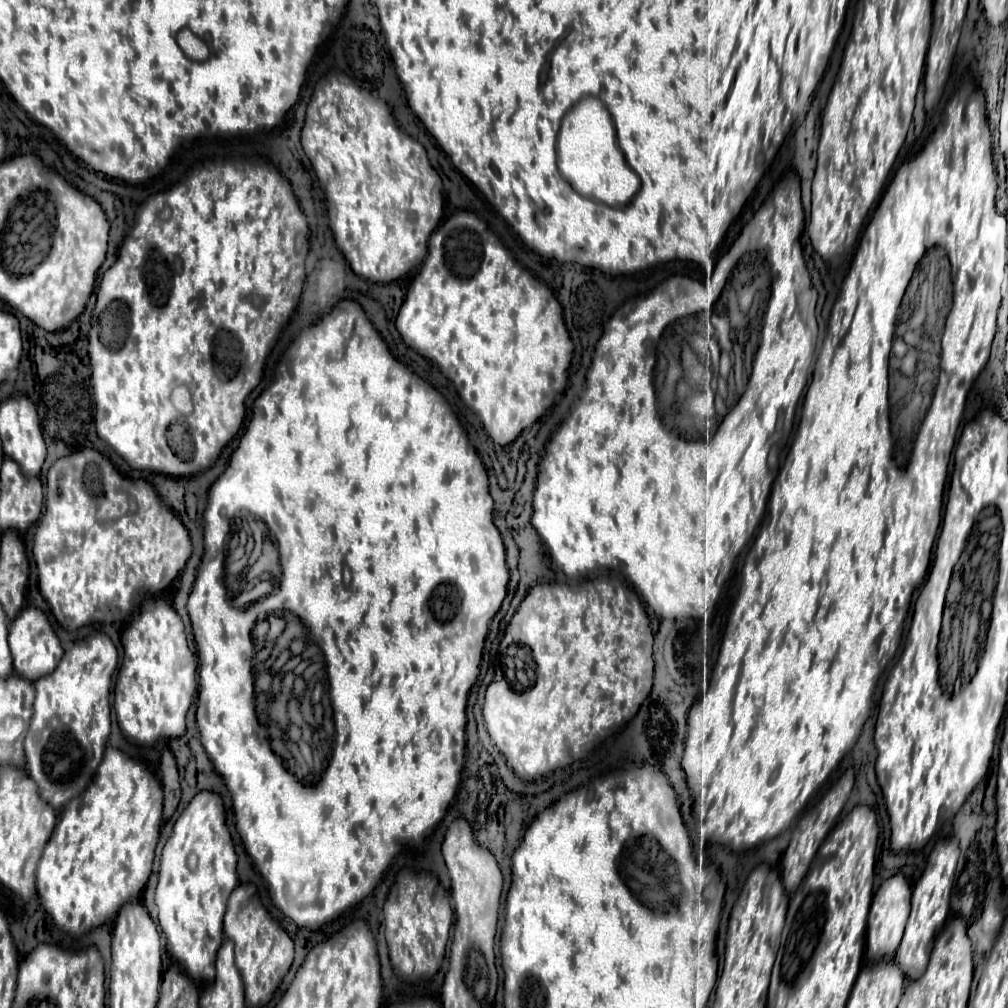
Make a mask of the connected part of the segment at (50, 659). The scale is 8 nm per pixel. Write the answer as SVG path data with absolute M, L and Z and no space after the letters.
M24 606L10 622L10 632L8 632L8 642L14 658L14 670L16 674L28 678L28 680L38 680L40 676L52 672L62 658L64 650L62 644L48 620L48 616L34 606Z

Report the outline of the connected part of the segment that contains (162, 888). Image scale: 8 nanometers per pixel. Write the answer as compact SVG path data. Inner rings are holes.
M202 790L198 792L180 818L172 828L172 836L168 838L158 872L158 886L156 886L156 906L160 926L168 940L168 952L178 962L190 978L196 978L198 984L208 984L214 980L214 958L222 944L222 916L226 910L226 900L234 886L238 884L236 876L236 852L232 844L232 836L226 826L226 810L224 802L216 792Z

